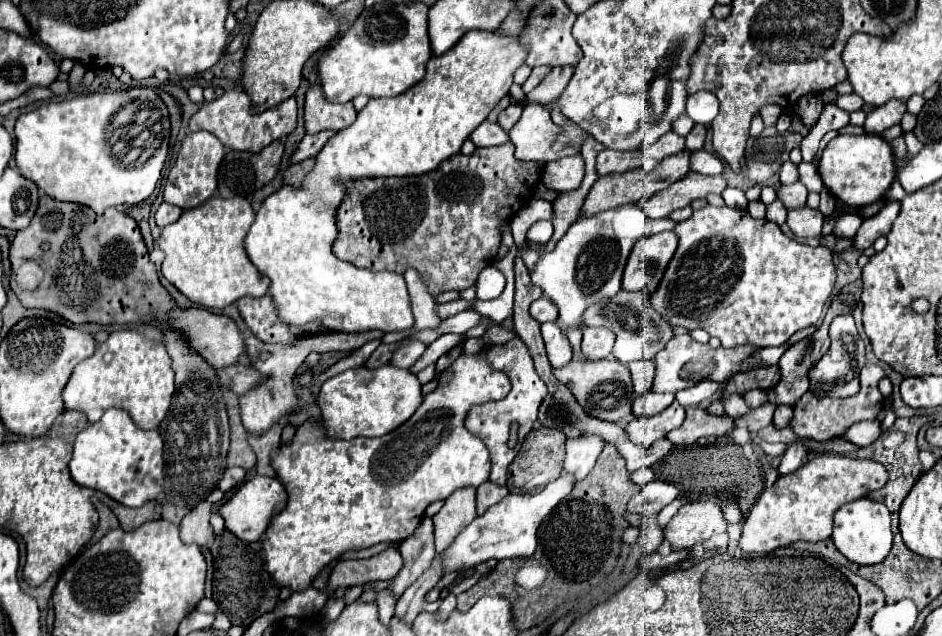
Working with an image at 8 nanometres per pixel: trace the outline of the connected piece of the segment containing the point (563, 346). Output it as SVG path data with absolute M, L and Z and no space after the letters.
M543 323L541 333L543 333L549 363L553 367L565 367L571 361L571 345L565 333L561 333L557 323Z

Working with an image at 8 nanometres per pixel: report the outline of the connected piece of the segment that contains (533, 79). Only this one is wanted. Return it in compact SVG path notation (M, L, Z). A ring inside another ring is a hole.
M549 65L535 67L535 69L533 69L533 73L529 75L529 79L525 81L525 87L523 87L523 89L525 89L525 93L529 93L529 91L531 91L531 89L533 89L533 87L539 83L539 81L543 81L543 77L545 77L545 75L547 75L551 69L553 69L553 67L549 67Z

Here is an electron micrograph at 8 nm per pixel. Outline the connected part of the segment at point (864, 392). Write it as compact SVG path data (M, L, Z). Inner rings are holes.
M867 363L865 369L861 369L861 391L847 399L831 399L823 397L817 399L813 393L805 393L801 401L797 401L795 417L791 421L791 429L799 439L813 439L813 441L827 441L837 435L841 435L847 427L851 427L857 421L875 421L879 417L879 411L883 409L883 395L877 389L879 379L885 377L883 369L879 365Z

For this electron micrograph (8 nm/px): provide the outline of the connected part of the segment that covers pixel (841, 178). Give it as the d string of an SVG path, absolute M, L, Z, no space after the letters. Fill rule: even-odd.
M837 135L819 159L819 175L825 187L839 197L847 207L861 209L883 197L895 181L897 167L891 145L881 135Z

